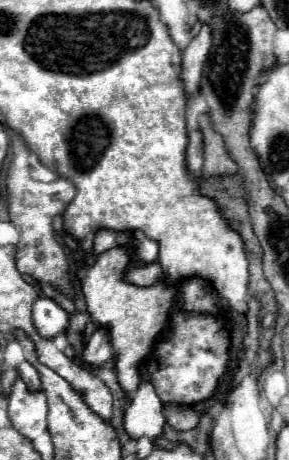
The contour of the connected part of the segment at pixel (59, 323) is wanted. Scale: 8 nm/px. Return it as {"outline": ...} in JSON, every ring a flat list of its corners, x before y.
{"outline":[[41,296,33,304,33,322,41,336,53,338,59,332,67,330,69,326,69,314,51,298]]}

